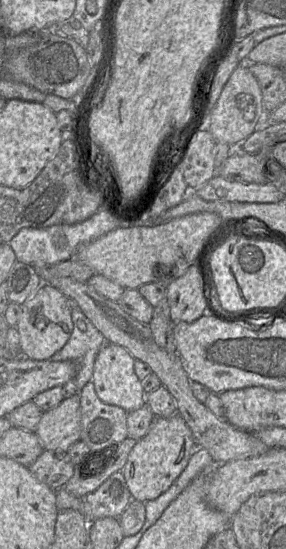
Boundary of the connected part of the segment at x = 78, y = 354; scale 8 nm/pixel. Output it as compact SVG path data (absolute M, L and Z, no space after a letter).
M72 309L73 331L67 343L50 361L71 360L78 364L78 373L68 388L69 393L79 393L91 381L96 356L107 342L103 334L93 325L80 309Z

